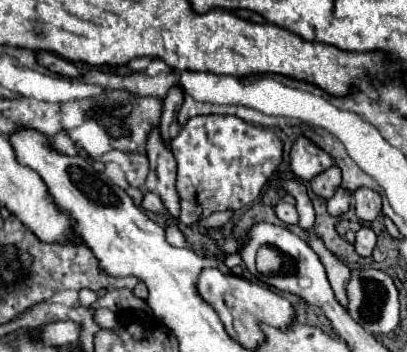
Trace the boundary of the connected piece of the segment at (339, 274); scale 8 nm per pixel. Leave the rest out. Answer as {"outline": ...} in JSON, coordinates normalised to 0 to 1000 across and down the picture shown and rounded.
{"outline":[[[764,668],[764,673],[754,679],[754,690],[759,690],[759,702],[784,724],[784,736],[789,736],[789,747],[794,747],[794,759],[799,759],[799,770],[803,770],[803,787],[808,787],[808,804],[813,804],[813,821],[818,821],[818,832],[823,832],[823,849],[833,855],[833,866],[838,866],[843,878],[853,878],[853,821],[848,821],[848,810],[853,810],[853,798],[857,798],[857,787],[862,787],[857,759],[853,759],[843,741],[833,741],[833,736],[794,696],[794,679],[789,679],[789,673]]]}

